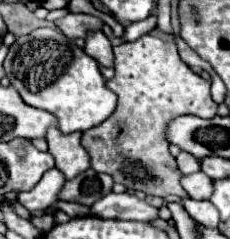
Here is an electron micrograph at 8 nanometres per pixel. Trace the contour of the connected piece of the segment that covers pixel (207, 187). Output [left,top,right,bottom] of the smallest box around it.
[181,171,213,199]

